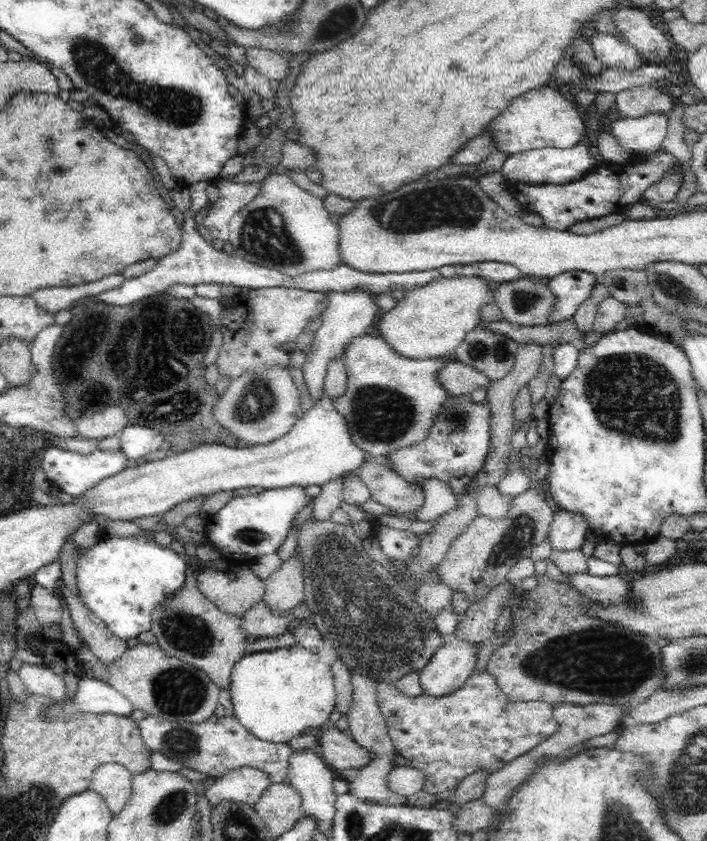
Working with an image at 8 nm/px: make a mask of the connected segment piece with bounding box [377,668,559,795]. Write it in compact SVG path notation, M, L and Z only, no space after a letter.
M487 668L484 672L473 672L473 674L466 680L466 683L462 685L462 688L446 694L446 696L436 698L430 695L420 695L416 697L408 697L401 691L399 691L393 684L386 684L383 682L377 683L377 701L379 709L385 718L387 724L389 737L393 740L393 745L396 750L400 752L401 756L407 758L411 762L411 766L421 770L426 775L426 782L424 783L423 790L436 795L440 792L446 792L446 790L455 789L460 782L464 781L471 774L478 771L490 770L492 773L500 770L503 766L506 766L509 762L512 762L515 758L522 756L533 750L535 746L538 746L541 742L544 742L548 737L551 737L559 726L558 721L555 720L552 713L552 704L544 701L518 701L514 702L510 700L496 683L496 679L488 673Z

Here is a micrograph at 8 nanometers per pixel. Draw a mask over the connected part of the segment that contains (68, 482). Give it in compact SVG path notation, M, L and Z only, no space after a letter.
M56 447L48 448L44 452L44 460L40 460L40 465L46 477L55 487L61 491L66 491L72 498L78 498L92 487L98 486L102 479L111 477L117 472L122 472L126 468L127 461L128 459L120 449L113 451L98 449L84 455Z

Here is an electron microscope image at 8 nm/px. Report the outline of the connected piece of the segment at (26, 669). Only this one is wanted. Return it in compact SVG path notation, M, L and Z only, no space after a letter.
M26 663L18 673L31 694L52 697L54 702L66 700L65 682L50 669Z

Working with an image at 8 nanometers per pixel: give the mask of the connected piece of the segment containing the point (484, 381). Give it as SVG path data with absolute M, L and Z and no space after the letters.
M460 361L446 362L438 371L437 379L442 388L454 397L469 396L479 389L487 392L492 382L473 366Z

